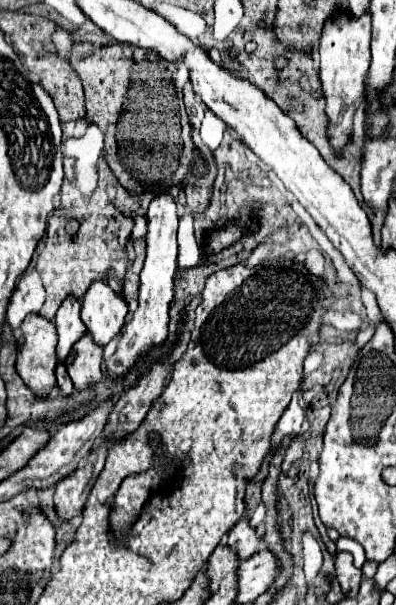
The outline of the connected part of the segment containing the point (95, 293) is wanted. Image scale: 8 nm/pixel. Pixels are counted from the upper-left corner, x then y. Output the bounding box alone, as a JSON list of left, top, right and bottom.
[81,281,127,345]

